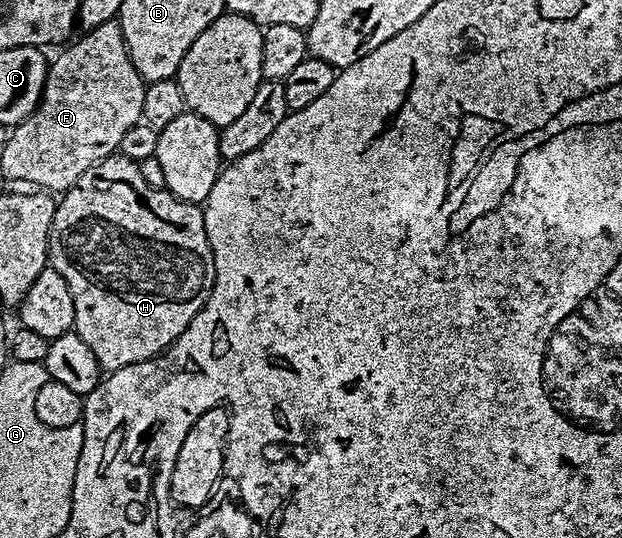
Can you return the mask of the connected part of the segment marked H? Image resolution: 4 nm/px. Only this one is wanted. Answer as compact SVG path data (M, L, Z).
M114 155L112 157L104 157L99 163L95 163L91 167L87 167L87 171L83 171L83 175L79 175L79 179L75 179L75 183L69 189L66 189L64 193L60 194L57 201L57 210L53 216L53 222L51 223L51 231L49 232L49 265L55 271L59 271L59 275L63 275L63 279L67 279L67 287L71 291L71 299L75 303L75 319L73 320L72 332L79 335L79 339L83 339L83 343L87 343L87 347L91 347L92 354L95 355L95 359L101 365L102 370L106 374L118 373L123 367L131 367L131 363L147 363L155 356L164 354L165 350L172 346L173 342L180 338L182 332L191 323L191 319L195 319L195 315L205 306L205 301L209 298L209 292L213 286L213 252L209 246L209 240L207 239L207 231L205 230L205 211L201 205L196 205L190 201L184 201L179 199L170 191L162 187L160 184L152 185L147 178L141 174L142 166L136 161L127 159L120 155Z

